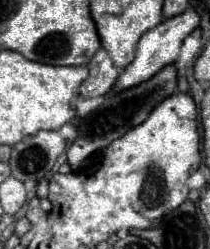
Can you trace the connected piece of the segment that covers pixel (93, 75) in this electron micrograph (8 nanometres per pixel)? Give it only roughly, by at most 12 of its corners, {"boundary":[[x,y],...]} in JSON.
{"boundary":[[99,49],[89,61],[83,97],[101,97],[111,89],[119,69]]}

